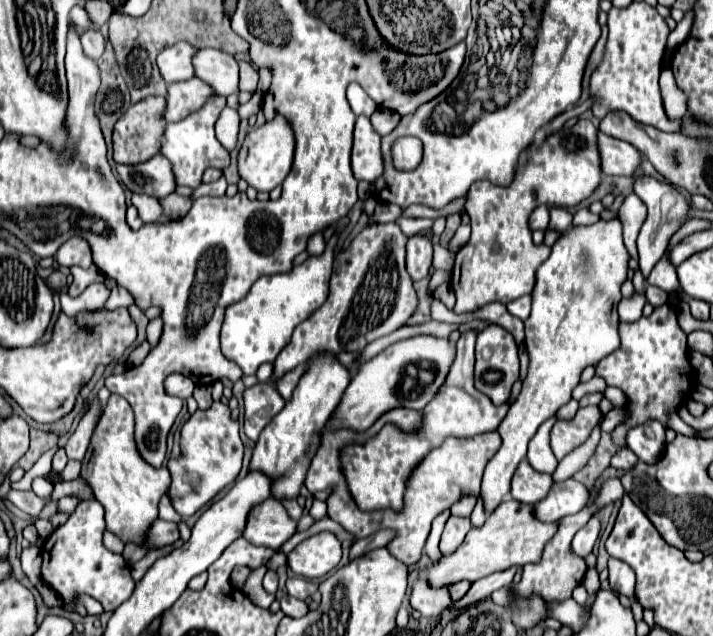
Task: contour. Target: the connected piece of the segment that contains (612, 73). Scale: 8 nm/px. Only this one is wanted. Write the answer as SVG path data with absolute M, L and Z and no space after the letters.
M633 2L627 8L611 8L609 10L609 42L607 52L601 66L591 76L591 94L599 98L593 106L593 114L601 120L611 110L625 110L637 122L651 124L663 132L677 132L679 120L669 120L665 116L661 94L659 94L659 72L661 72L661 58L667 44L669 28L659 12L645 4Z

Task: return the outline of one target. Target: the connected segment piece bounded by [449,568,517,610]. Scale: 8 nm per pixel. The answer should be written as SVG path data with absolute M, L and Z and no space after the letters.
M511 568L511 570L495 572L491 576L485 576L485 578L477 580L477 582L473 582L471 588L469 588L469 592L461 600L457 600L455 604L451 604L449 610L463 610L465 606L473 606L473 602L481 602L481 598L489 598L491 592L495 592L495 590L511 584L515 572L517 572L517 568Z

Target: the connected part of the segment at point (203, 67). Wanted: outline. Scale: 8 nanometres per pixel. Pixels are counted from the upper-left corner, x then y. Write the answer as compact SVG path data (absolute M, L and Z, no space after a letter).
M203 48L193 58L195 76L213 86L221 96L239 94L239 64L235 58L217 48Z

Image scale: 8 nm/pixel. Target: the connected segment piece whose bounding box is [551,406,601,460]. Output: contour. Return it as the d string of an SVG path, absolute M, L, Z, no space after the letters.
M587 406L579 408L577 416L571 422L555 422L551 430L551 448L557 460L567 456L575 446L583 444L591 430L597 426L599 418L601 410L597 406Z

